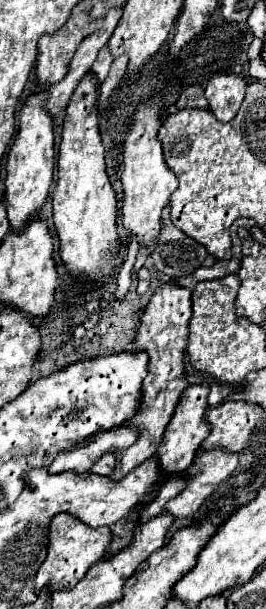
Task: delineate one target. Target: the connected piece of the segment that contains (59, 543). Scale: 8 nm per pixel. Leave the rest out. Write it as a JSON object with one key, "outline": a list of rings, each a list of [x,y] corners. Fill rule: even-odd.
{"outline":[[[59,513],[53,519],[51,529],[49,529],[49,553],[35,579],[35,591],[41,593],[47,587],[53,593],[59,589],[75,587],[83,579],[83,575],[91,569],[91,565],[97,563],[99,559],[103,559],[107,543],[111,541],[109,533],[111,533],[109,527],[93,529],[69,513]]]}

